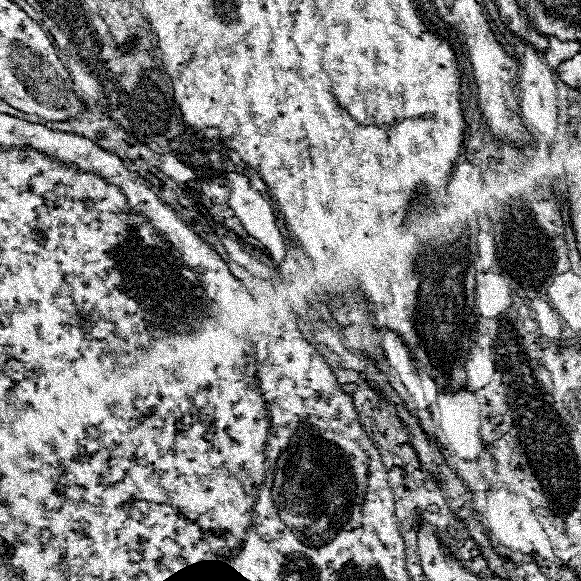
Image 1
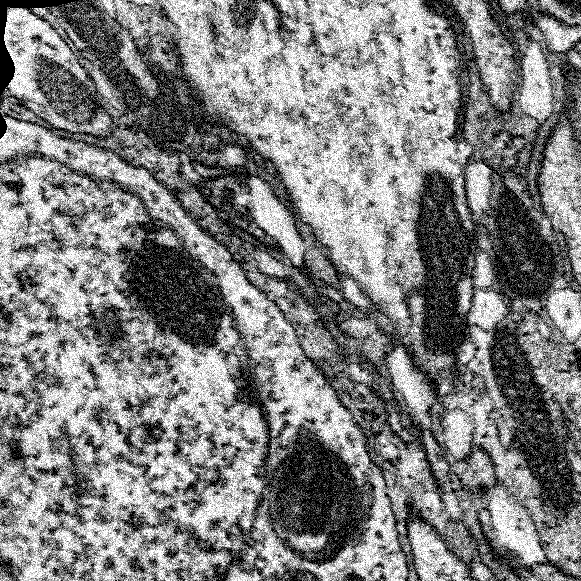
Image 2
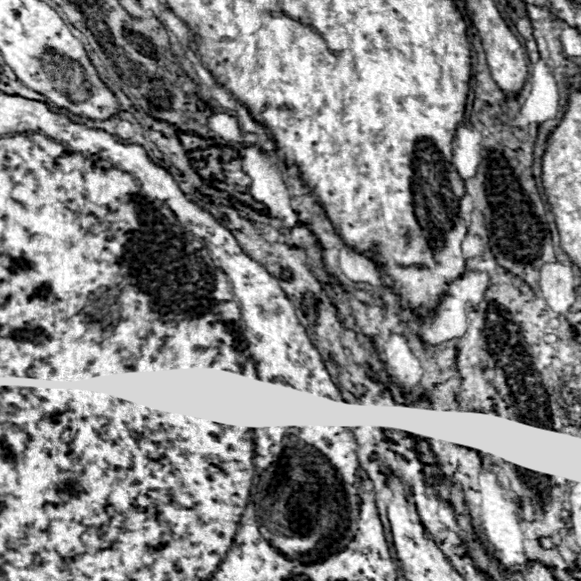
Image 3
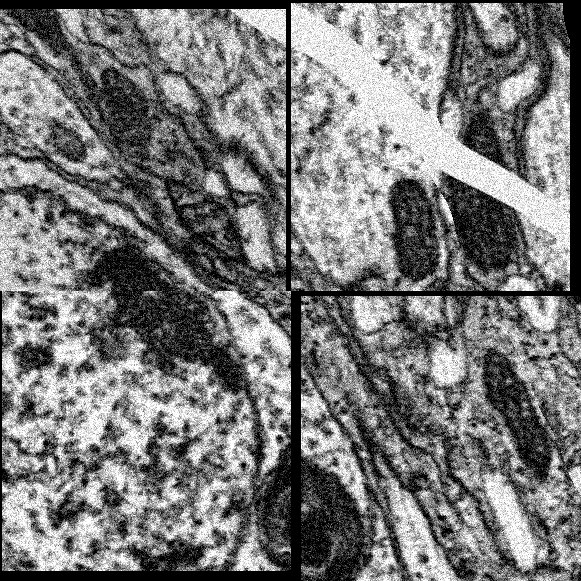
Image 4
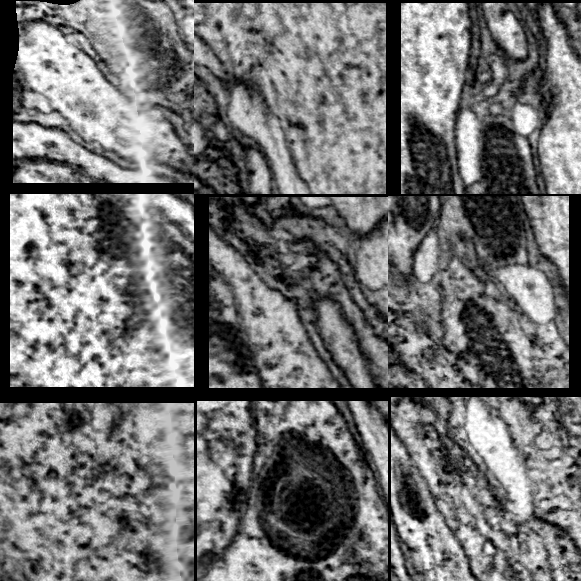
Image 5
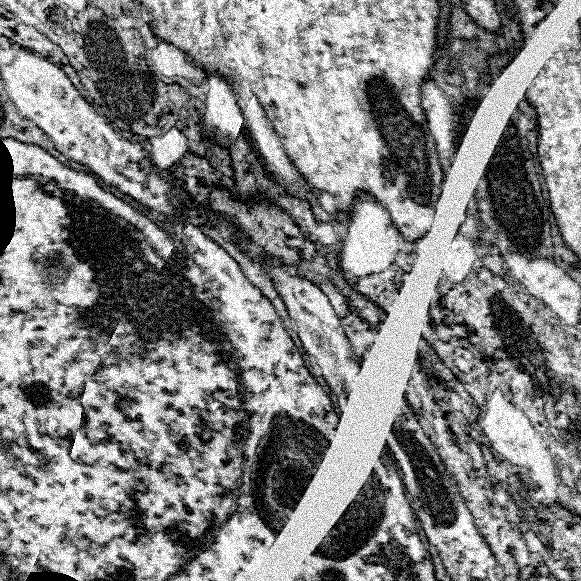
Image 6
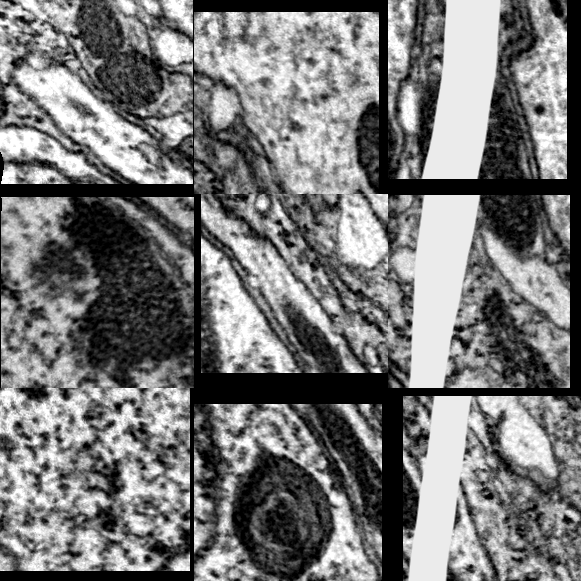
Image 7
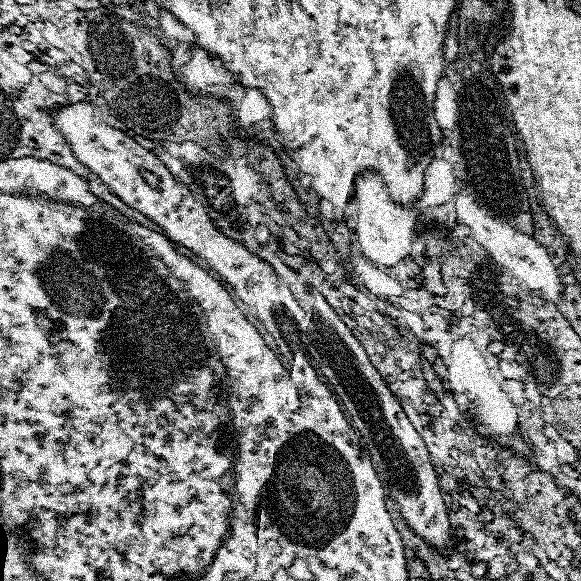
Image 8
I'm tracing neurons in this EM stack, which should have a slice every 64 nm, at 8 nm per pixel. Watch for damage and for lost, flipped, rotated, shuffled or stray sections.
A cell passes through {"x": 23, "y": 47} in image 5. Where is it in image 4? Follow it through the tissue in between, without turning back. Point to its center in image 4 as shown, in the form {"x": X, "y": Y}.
{"x": 34, "y": 107}

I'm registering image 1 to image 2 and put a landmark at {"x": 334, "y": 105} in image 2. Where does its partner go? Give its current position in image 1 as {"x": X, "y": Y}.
{"x": 315, "y": 100}

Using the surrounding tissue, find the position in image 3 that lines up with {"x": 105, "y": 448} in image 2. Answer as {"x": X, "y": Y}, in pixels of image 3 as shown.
{"x": 94, "y": 446}

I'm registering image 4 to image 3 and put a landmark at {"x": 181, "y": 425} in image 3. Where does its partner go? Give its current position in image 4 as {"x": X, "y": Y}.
{"x": 187, "y": 422}

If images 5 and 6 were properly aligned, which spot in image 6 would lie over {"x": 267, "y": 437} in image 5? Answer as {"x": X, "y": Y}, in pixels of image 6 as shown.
{"x": 260, "y": 417}

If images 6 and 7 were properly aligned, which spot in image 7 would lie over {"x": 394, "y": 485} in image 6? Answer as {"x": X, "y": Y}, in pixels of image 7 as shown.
{"x": 342, "y": 501}

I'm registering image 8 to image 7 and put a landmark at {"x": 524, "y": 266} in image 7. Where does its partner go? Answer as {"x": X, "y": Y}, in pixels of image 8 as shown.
{"x": 517, "y": 250}

